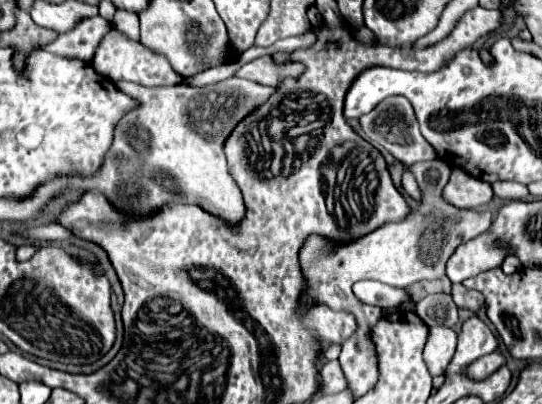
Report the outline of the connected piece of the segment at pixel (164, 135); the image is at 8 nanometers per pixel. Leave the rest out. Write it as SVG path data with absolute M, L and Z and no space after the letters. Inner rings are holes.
M237 77L207 87L144 87L133 82L112 82L121 93L137 101L137 109L117 123L101 171L91 177L81 177L85 183L79 187L103 191L113 205L133 215L151 213L169 201L179 201L201 205L221 215L229 225L235 225L245 215L245 207L242 193L227 171L223 141L251 109L275 93L275 87L263 87ZM145 129L149 143L137 151L137 139L145 139Z

